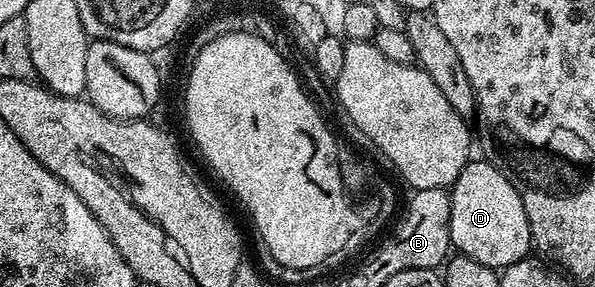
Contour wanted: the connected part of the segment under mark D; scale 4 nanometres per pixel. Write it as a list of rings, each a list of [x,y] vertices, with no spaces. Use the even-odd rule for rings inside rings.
[[[473,158],[458,174],[450,189],[450,238],[459,255],[474,258],[482,266],[503,270],[533,251],[530,222],[518,190],[494,165]]]

